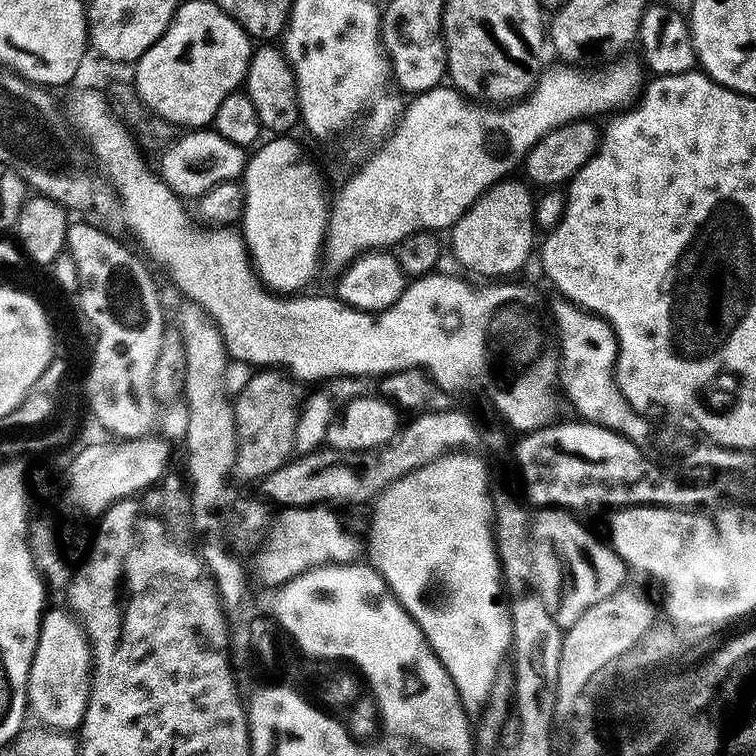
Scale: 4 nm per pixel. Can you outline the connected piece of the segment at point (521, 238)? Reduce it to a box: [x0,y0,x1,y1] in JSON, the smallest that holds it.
[450,178,537,278]

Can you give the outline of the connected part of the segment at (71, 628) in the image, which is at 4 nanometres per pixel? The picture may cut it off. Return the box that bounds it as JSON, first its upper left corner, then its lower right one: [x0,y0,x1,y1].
[28,607,92,734]

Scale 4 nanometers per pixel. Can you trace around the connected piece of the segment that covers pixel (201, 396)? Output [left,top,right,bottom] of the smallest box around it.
[170,299,236,510]

